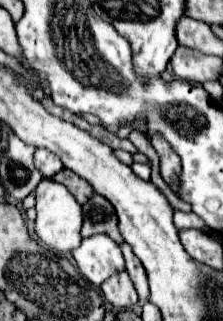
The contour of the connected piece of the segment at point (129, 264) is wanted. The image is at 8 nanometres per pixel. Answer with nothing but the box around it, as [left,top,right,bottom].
[120,243,150,303]

